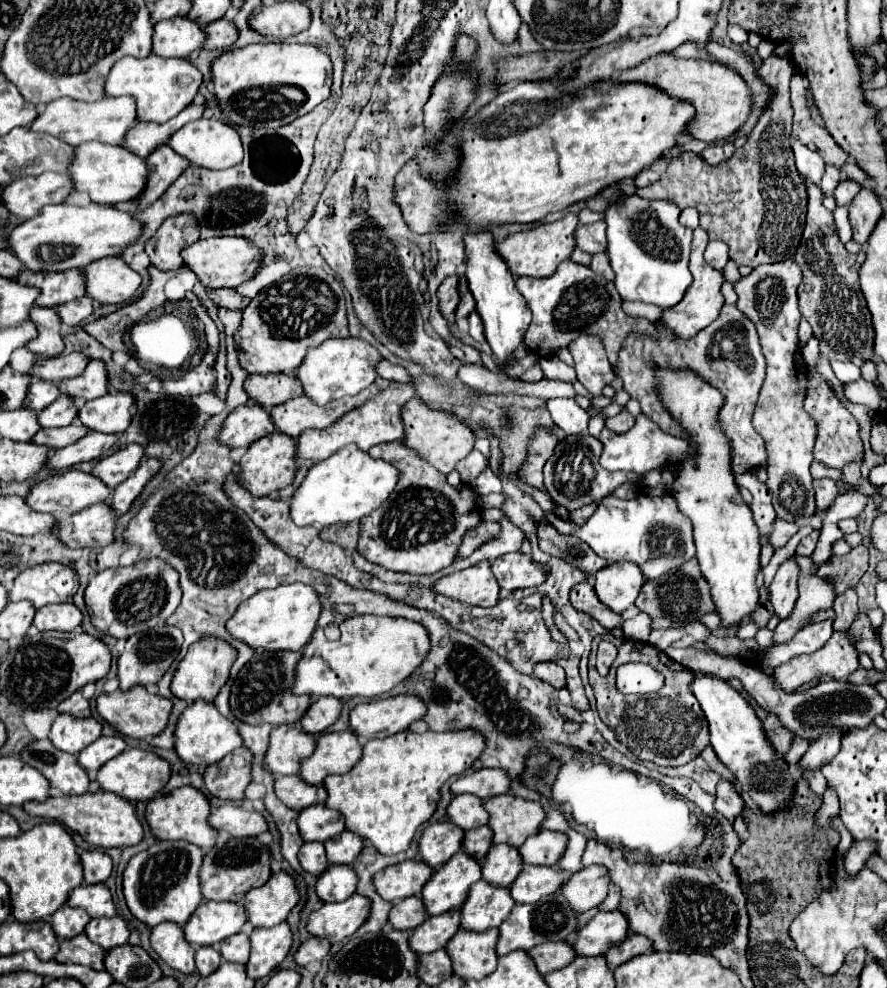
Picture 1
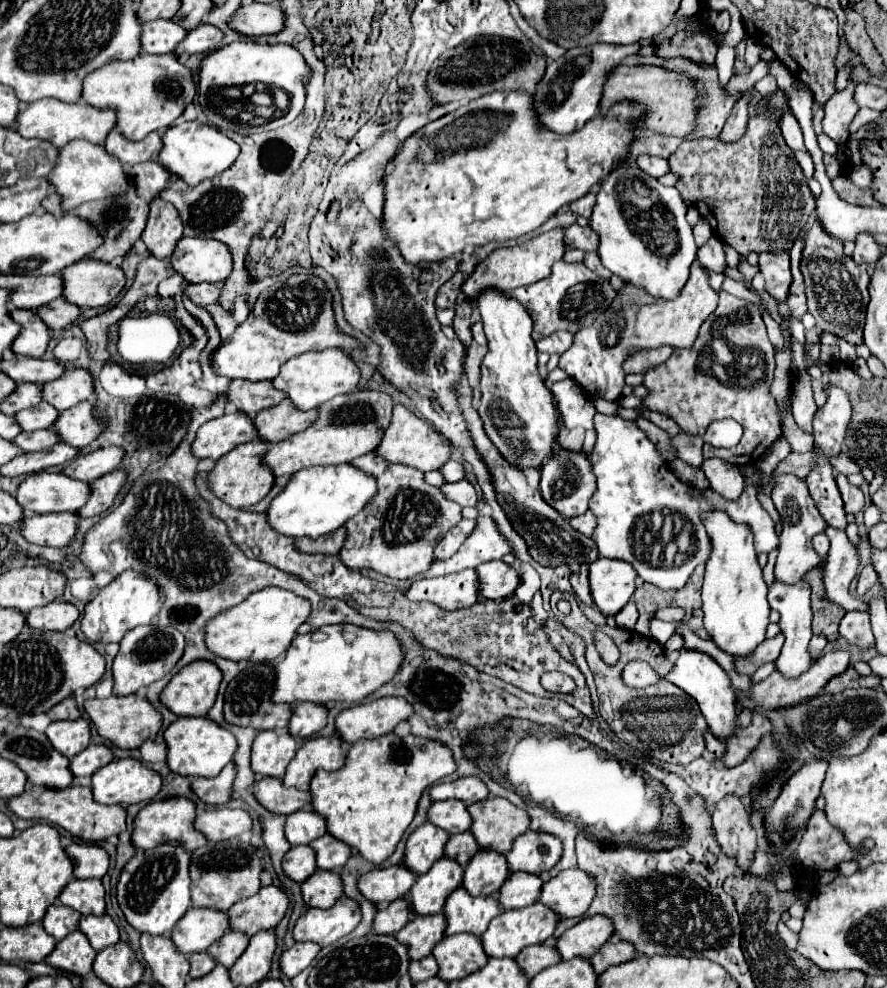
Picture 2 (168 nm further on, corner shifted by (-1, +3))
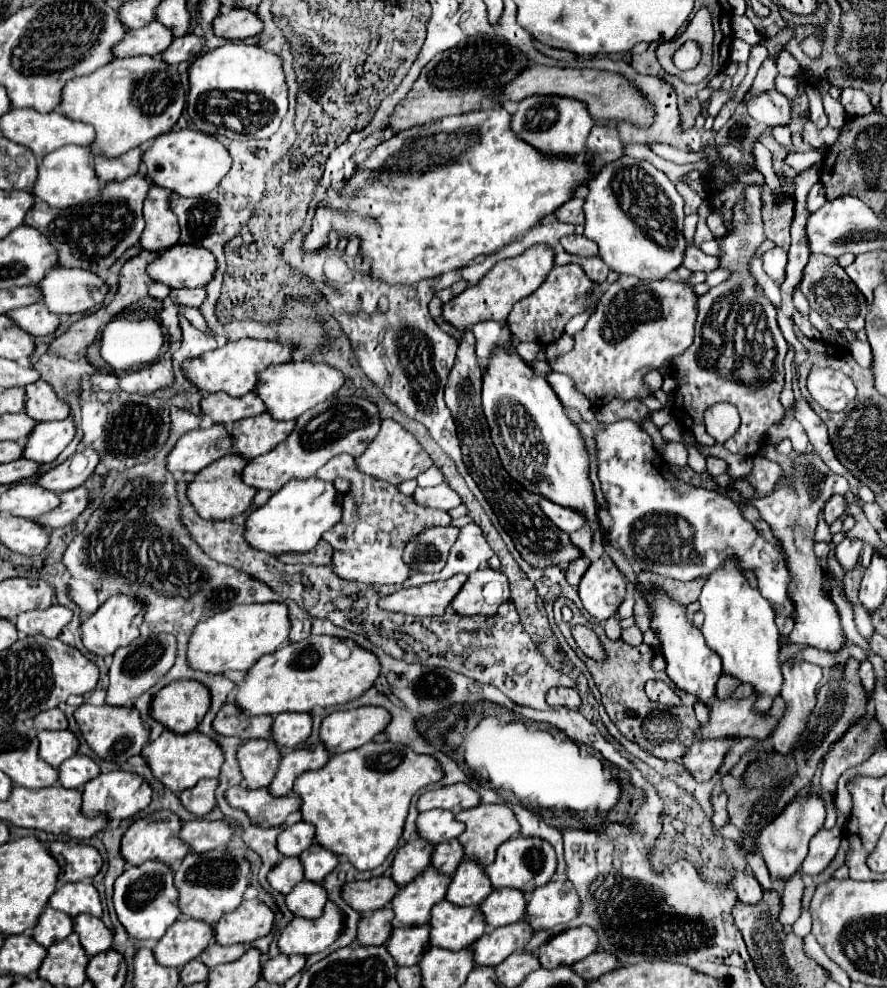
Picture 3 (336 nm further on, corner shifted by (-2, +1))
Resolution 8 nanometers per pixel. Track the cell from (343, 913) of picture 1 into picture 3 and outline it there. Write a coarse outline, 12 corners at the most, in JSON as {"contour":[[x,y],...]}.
{"contour":[[342,911],[294,917],[278,945],[286,955],[320,953],[340,937]]}

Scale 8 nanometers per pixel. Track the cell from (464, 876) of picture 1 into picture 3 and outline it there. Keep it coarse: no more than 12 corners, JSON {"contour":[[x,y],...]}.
{"contour":[[428,867],[392,899],[394,927],[424,925],[450,877]]}

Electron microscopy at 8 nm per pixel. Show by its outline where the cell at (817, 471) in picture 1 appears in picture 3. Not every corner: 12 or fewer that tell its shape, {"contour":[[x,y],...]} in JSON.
{"contour":[[756,457],[748,481],[766,497],[782,475],[778,463]]}

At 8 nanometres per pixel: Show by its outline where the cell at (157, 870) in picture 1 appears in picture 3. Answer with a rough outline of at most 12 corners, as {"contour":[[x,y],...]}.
{"contour":[[146,861],[114,883],[128,935],[158,941],[182,915],[174,871]]}

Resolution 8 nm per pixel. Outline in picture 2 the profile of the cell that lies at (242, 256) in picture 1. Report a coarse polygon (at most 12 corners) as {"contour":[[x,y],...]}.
{"contour":[[183,237],[171,267],[187,283],[223,283],[221,241]]}

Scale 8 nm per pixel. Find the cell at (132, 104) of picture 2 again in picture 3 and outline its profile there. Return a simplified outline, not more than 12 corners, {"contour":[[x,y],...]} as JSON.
{"contour":[[160,57],[70,79],[60,109],[118,157],[168,133],[186,93]]}

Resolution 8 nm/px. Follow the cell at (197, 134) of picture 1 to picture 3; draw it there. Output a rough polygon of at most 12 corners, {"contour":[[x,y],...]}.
{"contour":[[202,131],[156,137],[146,177],[182,197],[210,193],[228,149]]}

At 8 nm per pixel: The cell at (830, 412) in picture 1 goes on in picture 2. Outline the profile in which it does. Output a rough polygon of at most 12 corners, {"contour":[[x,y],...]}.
{"contour":[[825,385],[827,403],[815,413],[815,443],[827,457],[843,447],[851,421],[849,395]]}

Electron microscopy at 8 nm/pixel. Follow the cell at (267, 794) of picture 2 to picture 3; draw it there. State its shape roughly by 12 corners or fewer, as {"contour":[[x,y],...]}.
{"contour":[[230,787],[226,799],[260,827],[276,827],[300,809],[294,795],[266,787]]}

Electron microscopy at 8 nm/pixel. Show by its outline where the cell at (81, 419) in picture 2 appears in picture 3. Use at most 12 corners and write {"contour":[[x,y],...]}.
{"contour":[[72,417],[44,421],[26,441],[26,459],[50,463],[76,435]]}

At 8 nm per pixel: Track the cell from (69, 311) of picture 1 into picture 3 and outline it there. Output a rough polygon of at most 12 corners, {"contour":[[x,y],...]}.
{"contour":[[44,303],[8,313],[34,337],[52,335],[58,315]]}

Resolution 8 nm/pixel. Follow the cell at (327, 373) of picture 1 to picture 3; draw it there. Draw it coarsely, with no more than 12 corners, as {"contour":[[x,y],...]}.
{"contour":[[314,361],[270,365],[256,393],[274,419],[324,403],[344,375]]}

